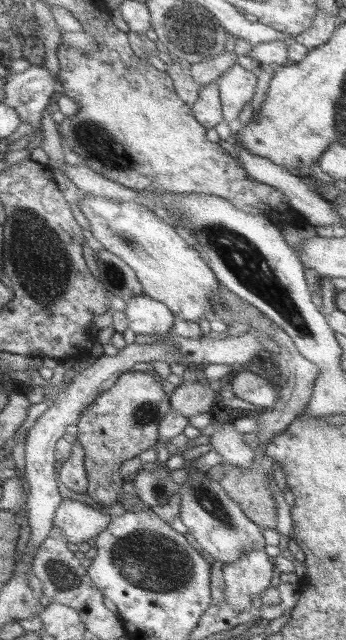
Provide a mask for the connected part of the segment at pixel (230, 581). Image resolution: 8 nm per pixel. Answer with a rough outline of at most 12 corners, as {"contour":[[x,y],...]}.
{"contour":[[264,551],[224,563],[224,597],[234,609],[270,587]]}

